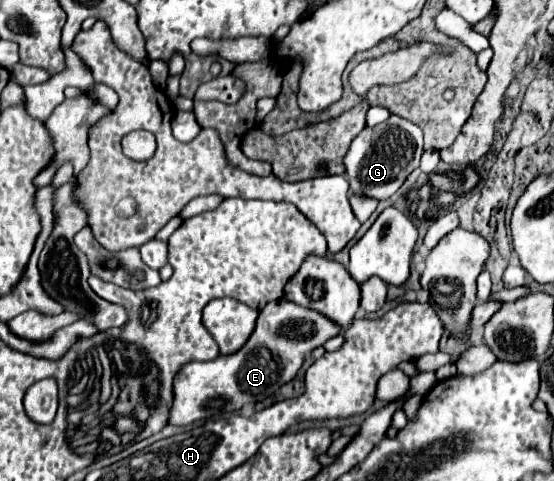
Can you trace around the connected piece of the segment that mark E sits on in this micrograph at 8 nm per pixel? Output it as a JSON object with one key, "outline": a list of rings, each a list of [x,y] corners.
{"outline":[[[276,300],[274,304],[266,304],[258,316],[254,334],[234,356],[218,356],[212,362],[188,362],[180,368],[172,386],[174,402],[168,422],[188,426],[198,420],[226,416],[226,406],[228,414],[234,414],[244,404],[272,396],[296,376],[306,354],[340,332],[342,328],[338,328],[338,324],[330,324],[330,320],[318,316],[318,312],[310,312],[294,302]]]}

